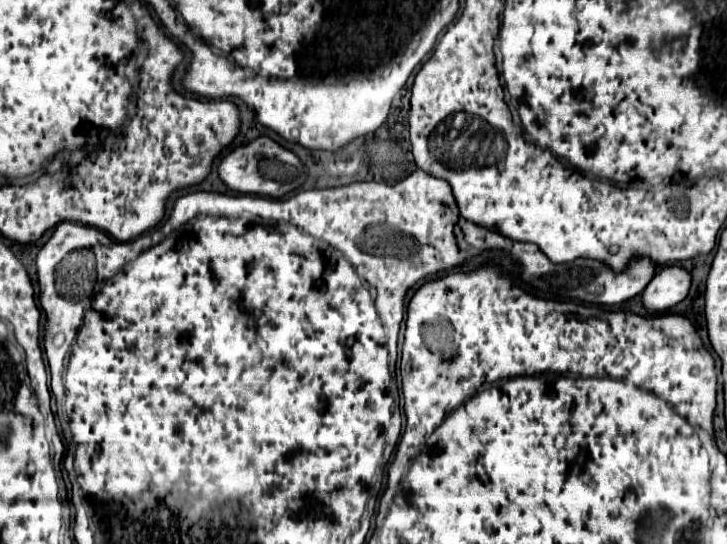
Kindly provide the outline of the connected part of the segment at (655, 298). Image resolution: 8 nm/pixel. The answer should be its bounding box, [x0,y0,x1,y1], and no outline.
[642,267,690,313]

